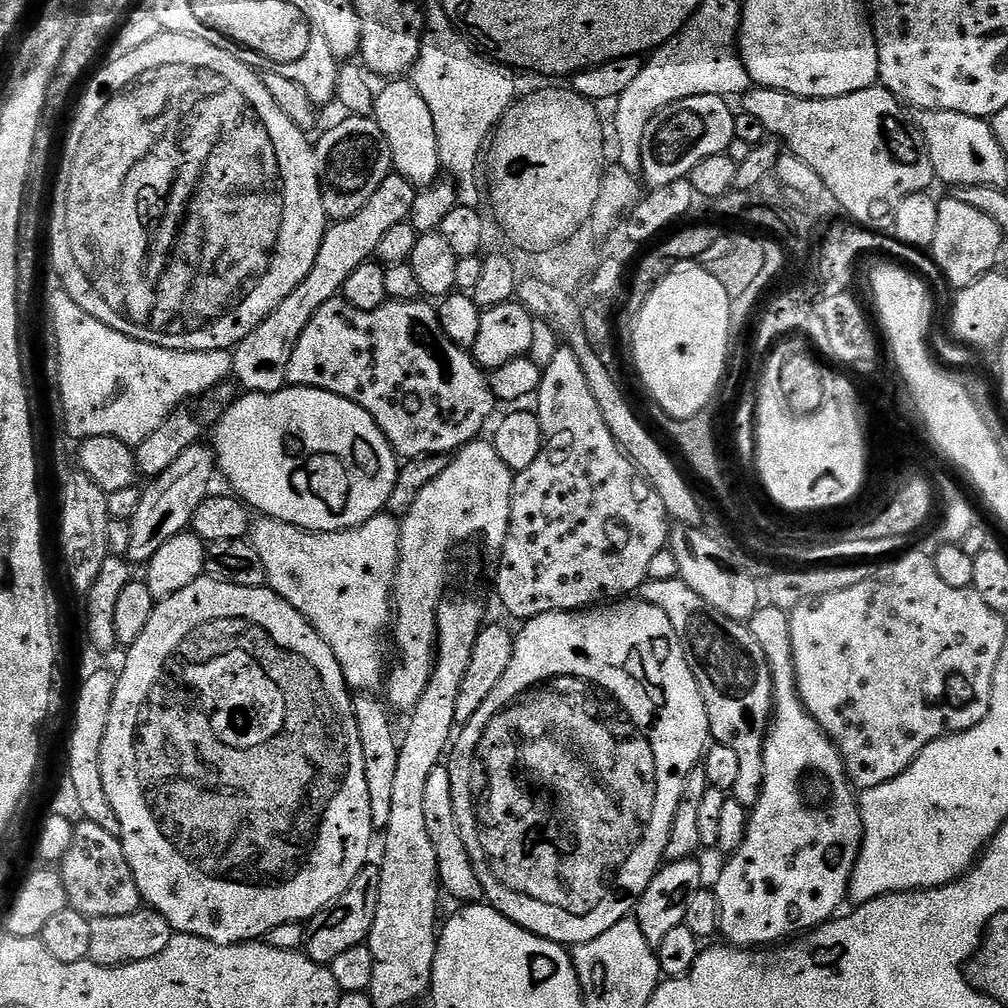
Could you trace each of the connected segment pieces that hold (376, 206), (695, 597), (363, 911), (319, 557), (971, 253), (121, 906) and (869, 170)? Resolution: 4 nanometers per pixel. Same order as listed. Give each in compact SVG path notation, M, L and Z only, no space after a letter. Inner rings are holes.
M390 174L374 190L370 202L354 214L354 218L346 218L329 223L324 232L322 246L318 246L318 258L314 258L314 266L310 266L310 274L302 278L294 290L290 290L287 298L278 302L276 309L263 320L246 338L242 338L232 352L233 377L243 385L247 392L260 392L272 395L280 392L287 385L290 354L294 354L294 346L298 346L298 338L302 338L302 330L326 306L326 302L337 299L346 286L346 278L358 270L358 266L369 263L378 250L378 241L393 226L405 223L413 207L418 189L406 178Z
M647 579L640 587L638 596L647 604L658 606L658 610L662 610L666 618L670 618L670 626L674 626L682 642L682 650L698 682L698 690L702 690L711 739L722 746L730 746L730 750L734 750L738 758L738 782L734 782L731 795L742 802L745 808L752 809L758 802L764 781L764 736L772 718L772 675L766 662L766 654L762 654L762 646L758 646L754 634L750 634L747 623L730 618L722 614L722 610L710 606L710 602L702 598L702 594L698 594L682 579L666 582Z
M375 863L364 865L350 882L350 886L334 902L330 902L312 919L307 921L304 929L303 953L314 962L331 966L334 958L338 958L346 950L365 943L370 934L370 926L374 926L374 914L378 910L378 890L380 889L380 869Z
M381 514L370 518L361 528L347 528L341 532L306 532L303 528L295 528L293 524L287 524L281 520L260 518L257 521L257 524L255 521L251 525L250 542L254 546L254 550L258 550L258 558L262 558L262 566L266 566L267 587L278 593L286 602L290 602L290 606L294 606L294 610L298 610L298 614L305 616L310 622L310 626L314 626L314 630L318 630L318 634L328 643L330 650L334 650L334 658L338 658L338 666L342 666L342 674L349 689L360 694L375 693L377 691L375 688L379 684L381 687L386 676L384 636L386 640L386 633L390 628L390 617L394 612L394 577L396 563L400 561L400 520L395 515Z
M954 198L939 201L938 231L934 233L930 251L953 289L970 286L987 272L993 271L997 267L996 259L1000 256L1004 240L1005 233L1001 232L994 218L982 210L974 210L974 206L966 206L966 202L958 202Z
M81 819L79 823L73 827L70 850L66 850L64 859L58 864L60 877L66 886L68 907L89 918L122 918L122 914L140 911L142 897L124 857L120 837L106 834L102 826L94 826L94 822L89 820Z
M753 86L744 93L742 103L743 111L760 119L769 137L779 141L789 153L806 162L822 178L841 203L843 215L853 216L857 225L880 226L884 219L884 223L889 219L890 209L899 204L902 198L915 192L928 192L936 180L936 171L930 162L919 123L904 113L905 105L883 86L825 100L803 100L801 96L789 92Z

